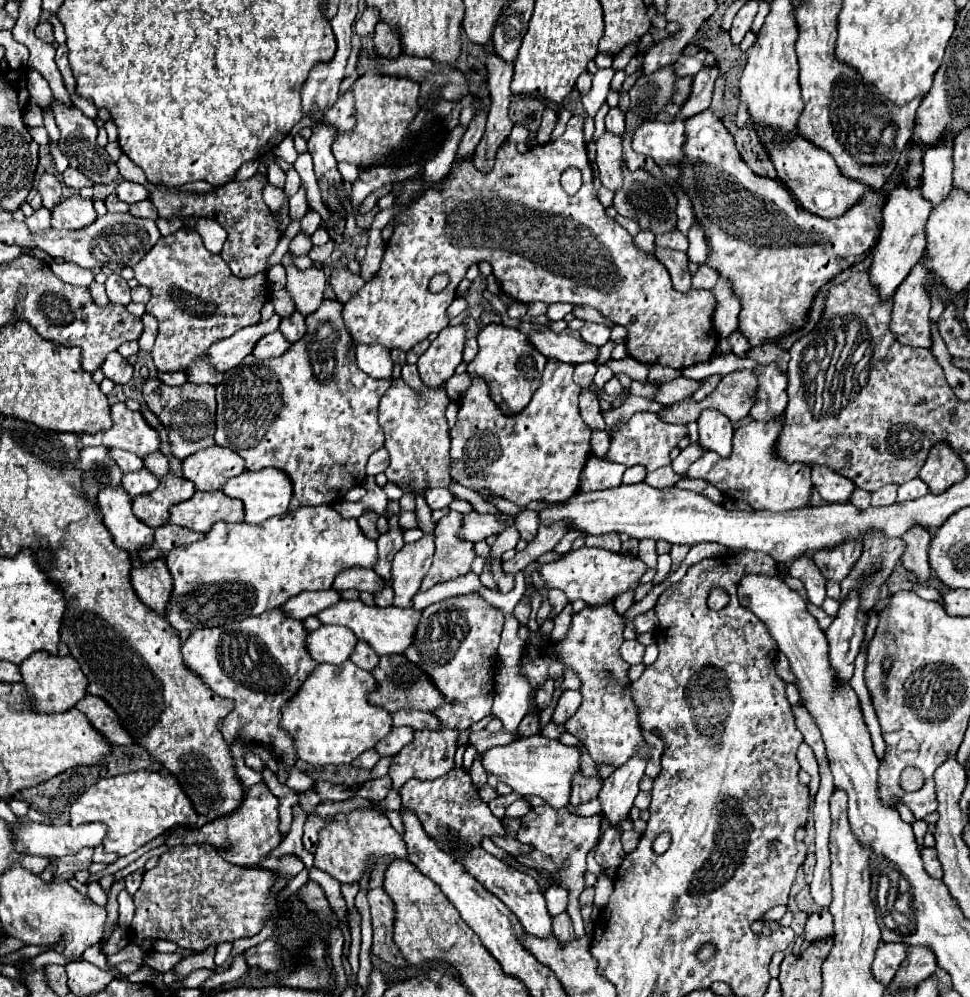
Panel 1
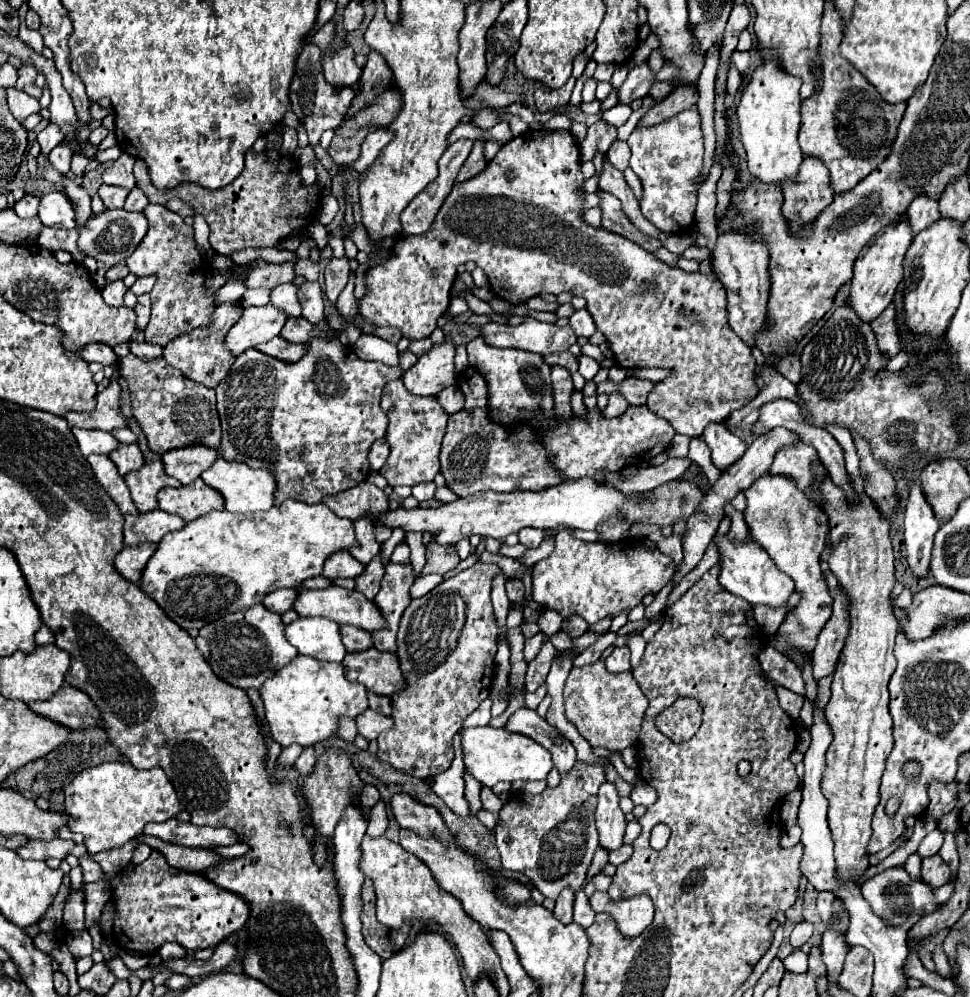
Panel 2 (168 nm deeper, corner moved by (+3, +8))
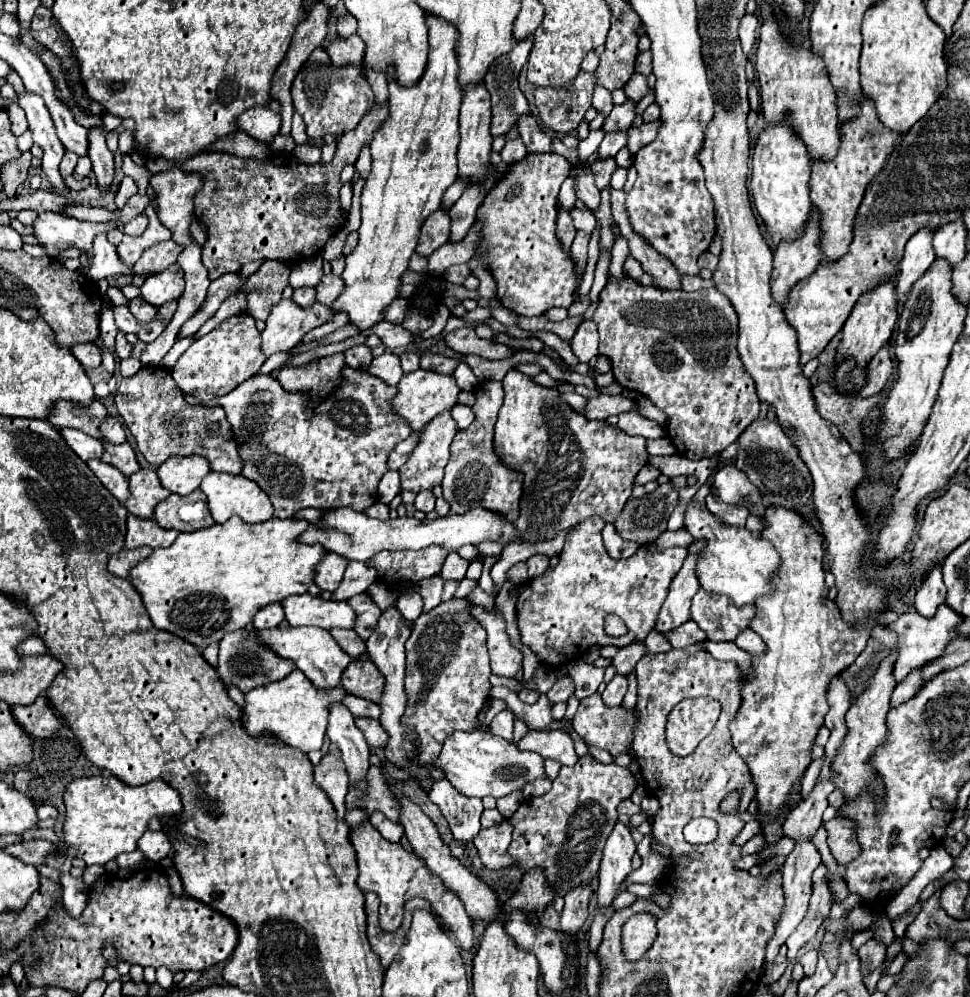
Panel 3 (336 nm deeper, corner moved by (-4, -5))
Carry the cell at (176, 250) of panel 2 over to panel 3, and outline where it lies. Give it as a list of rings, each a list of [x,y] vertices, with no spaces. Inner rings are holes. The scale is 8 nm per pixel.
[[[167,240],[167,242],[159,242],[157,246],[149,248],[141,258],[139,262],[133,266],[135,274],[157,274],[161,270],[167,270],[169,266],[175,264],[177,256],[181,252],[181,246],[177,246],[173,240]]]

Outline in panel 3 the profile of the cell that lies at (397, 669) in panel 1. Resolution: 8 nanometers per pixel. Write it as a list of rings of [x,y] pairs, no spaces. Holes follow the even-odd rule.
[[[353,660],[343,672],[341,686],[353,696],[379,704],[385,688],[385,678],[371,660]]]

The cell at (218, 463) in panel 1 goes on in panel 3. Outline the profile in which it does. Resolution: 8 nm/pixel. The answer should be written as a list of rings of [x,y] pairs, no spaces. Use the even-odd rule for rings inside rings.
[[[173,456],[165,460],[159,468],[161,484],[173,492],[187,496],[201,486],[201,480],[211,472],[211,466],[201,456]]]

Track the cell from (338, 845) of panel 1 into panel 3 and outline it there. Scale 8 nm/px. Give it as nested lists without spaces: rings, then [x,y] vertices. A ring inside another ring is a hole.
[[[331,746],[329,754],[323,756],[321,762],[313,768],[313,778],[315,778],[315,784],[323,788],[329,800],[333,802],[337,818],[343,820],[347,814],[345,796],[349,790],[349,778],[347,778],[347,770],[343,766],[341,754],[335,746]]]

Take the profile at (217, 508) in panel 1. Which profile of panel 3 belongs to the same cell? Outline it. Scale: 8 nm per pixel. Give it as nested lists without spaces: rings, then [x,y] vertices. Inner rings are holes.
[[[201,490],[189,496],[171,494],[155,508],[155,522],[161,528],[175,528],[179,532],[195,532],[199,528],[213,526],[208,500]]]

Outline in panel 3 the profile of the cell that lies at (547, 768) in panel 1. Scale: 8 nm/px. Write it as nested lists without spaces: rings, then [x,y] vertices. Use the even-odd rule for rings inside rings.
[[[485,730],[475,732],[455,732],[445,740],[443,752],[435,760],[435,766],[445,770],[447,780],[465,796],[493,796],[503,798],[515,790],[521,790],[525,784],[535,778],[545,776],[545,758],[541,754],[519,750],[515,742],[507,742],[501,736],[495,736]]]

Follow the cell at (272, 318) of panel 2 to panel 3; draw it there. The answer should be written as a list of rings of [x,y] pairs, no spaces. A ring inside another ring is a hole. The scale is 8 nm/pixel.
[[[281,300],[281,302],[271,310],[271,314],[267,316],[265,330],[261,332],[261,350],[263,350],[263,354],[265,354],[267,358],[269,358],[271,354],[275,354],[275,352],[291,350],[291,348],[295,348],[295,346],[301,342],[301,338],[303,338],[309,330],[313,330],[315,326],[321,326],[321,324],[325,324],[325,322],[329,322],[329,320],[333,320],[333,312],[331,312],[327,306],[319,304],[319,302],[315,302],[311,308],[301,308],[301,306],[297,306],[293,300]]]

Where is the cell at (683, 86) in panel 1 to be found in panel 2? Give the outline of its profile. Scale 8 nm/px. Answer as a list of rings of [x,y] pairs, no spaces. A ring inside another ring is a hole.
[[[656,81],[656,83],[650,87],[648,95],[650,95],[654,101],[658,101],[658,99],[664,99],[670,91],[672,91],[672,87],[670,87],[666,81]]]

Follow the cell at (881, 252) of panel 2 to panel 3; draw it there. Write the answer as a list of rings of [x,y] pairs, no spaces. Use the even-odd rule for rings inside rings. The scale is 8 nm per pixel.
[[[893,274],[889,280],[881,280],[873,290],[869,290],[869,294],[863,294],[857,304],[851,310],[851,316],[847,318],[845,326],[843,326],[843,340],[837,348],[839,354],[843,356],[853,356],[857,360],[859,366],[867,364],[875,352],[889,342],[893,328],[897,324],[897,292],[895,292],[895,282],[897,282],[897,274]]]

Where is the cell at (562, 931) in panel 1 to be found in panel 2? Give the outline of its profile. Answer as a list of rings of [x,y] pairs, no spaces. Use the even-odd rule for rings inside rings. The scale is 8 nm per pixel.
[[[564,889],[558,899],[556,899],[556,907],[554,907],[554,917],[562,923],[570,923],[572,921],[572,909],[574,909],[574,893],[572,889]]]

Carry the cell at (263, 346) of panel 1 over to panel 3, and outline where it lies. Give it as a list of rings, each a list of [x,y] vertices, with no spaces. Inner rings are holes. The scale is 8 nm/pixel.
[[[343,354],[323,356],[303,366],[283,366],[277,372],[277,380],[289,392],[309,392],[315,400],[327,396],[341,380],[341,368],[345,366]]]

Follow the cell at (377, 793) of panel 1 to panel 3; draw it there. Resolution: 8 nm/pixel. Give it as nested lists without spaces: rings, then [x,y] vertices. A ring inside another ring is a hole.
[[[375,812],[369,816],[369,822],[381,832],[381,836],[389,842],[399,842],[399,838],[403,836],[403,826],[397,826],[395,822],[391,822],[383,812]]]

